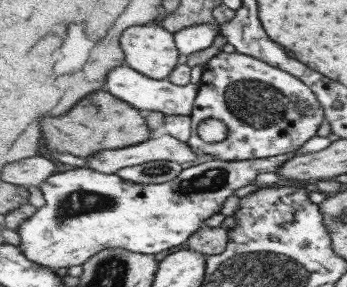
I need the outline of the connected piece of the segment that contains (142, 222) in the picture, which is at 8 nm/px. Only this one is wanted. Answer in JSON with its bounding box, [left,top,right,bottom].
[17,135,329,270]

